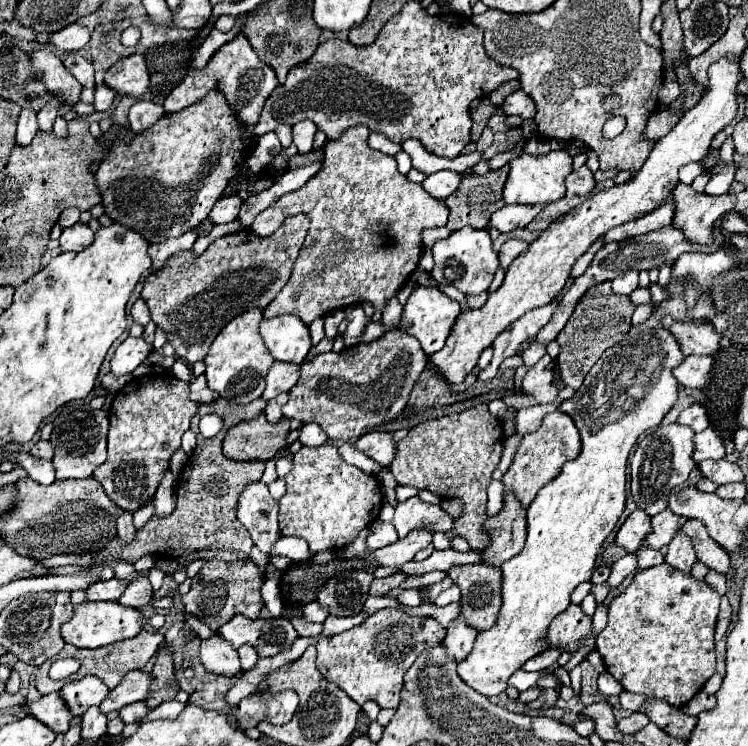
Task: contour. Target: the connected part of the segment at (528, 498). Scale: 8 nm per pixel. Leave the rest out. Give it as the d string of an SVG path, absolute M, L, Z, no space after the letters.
M554 411L544 415L542 419L542 427L534 433L526 433L520 439L520 445L516 449L514 461L508 467L508 471L502 477L504 483L504 495L510 491L514 493L514 497L524 505L524 509L528 509L528 505L536 499L536 493L548 483L552 481L552 477L560 475L560 469L564 467L566 461L572 461L580 455L580 433L572 421L572 417L568 417L562 411Z

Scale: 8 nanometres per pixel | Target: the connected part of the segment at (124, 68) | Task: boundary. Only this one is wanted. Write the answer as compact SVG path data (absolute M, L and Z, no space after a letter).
M142 55L116 61L104 75L104 83L122 95L140 97L148 89L148 67Z

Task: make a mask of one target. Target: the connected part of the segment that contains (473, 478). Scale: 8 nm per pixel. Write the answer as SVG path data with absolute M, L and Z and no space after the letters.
M480 403L466 411L438 417L416 425L398 445L398 455L390 465L398 485L426 487L440 499L460 497L464 499L464 513L454 521L454 535L464 537L472 549L484 551L488 535L482 531L486 517L486 487L490 485L490 473L496 469L502 455L504 431L502 421L490 415L488 405Z

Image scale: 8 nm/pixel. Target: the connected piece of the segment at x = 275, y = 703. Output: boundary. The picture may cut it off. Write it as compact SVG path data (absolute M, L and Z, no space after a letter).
M292 691L280 693L262 693L244 697L234 709L232 715L238 719L242 729L256 727L260 721L268 721L272 725L284 725L292 719L298 707L298 697Z

